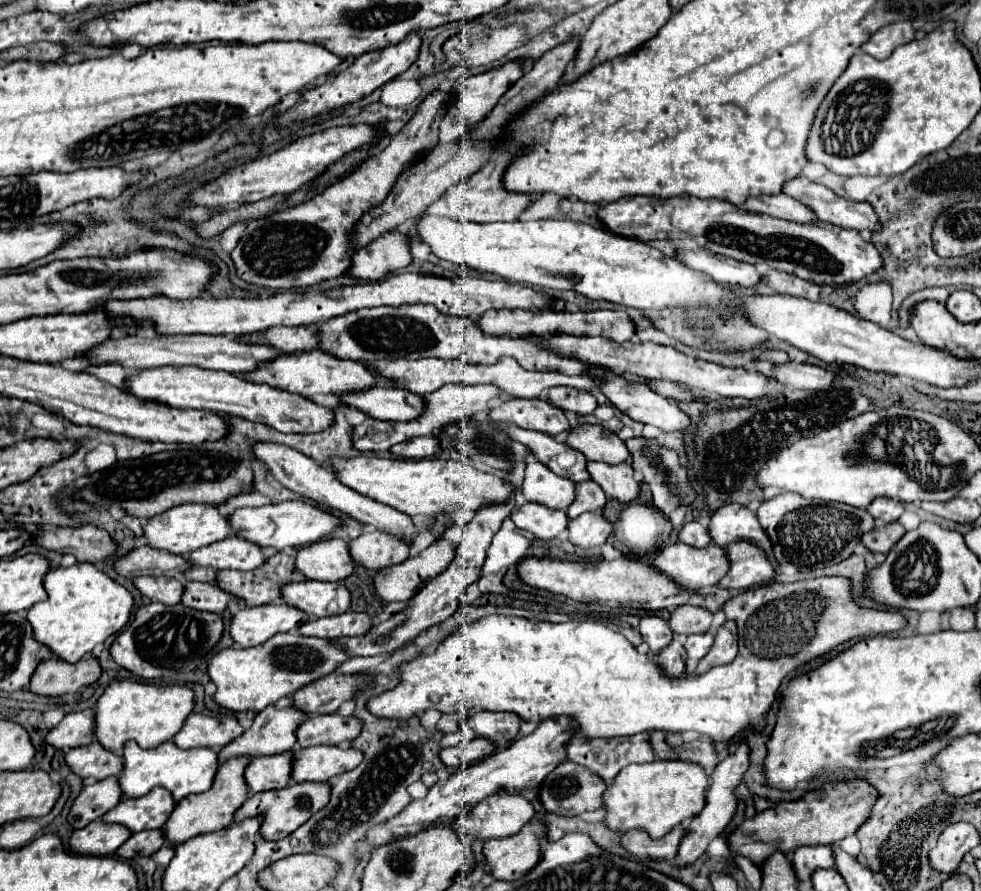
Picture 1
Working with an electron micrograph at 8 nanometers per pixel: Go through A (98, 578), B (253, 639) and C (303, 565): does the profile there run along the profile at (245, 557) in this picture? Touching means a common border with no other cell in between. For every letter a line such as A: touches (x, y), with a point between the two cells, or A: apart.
A: apart
B: apart
C: apart

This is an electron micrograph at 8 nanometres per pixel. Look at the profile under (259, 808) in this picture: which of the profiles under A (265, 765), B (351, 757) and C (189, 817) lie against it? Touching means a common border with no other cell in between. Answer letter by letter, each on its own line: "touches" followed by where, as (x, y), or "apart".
A: touches (279, 788)
B: touches (309, 781)
C: touches (239, 807)

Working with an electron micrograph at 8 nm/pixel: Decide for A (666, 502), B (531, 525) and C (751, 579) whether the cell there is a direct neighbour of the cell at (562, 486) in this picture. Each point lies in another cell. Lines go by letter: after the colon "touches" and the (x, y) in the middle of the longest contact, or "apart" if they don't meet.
A: apart
B: touches (547, 505)
C: apart

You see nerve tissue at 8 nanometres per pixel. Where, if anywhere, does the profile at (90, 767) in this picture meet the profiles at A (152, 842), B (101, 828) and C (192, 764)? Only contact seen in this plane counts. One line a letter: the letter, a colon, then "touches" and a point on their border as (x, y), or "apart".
A: apart
B: apart
C: touches (122, 765)

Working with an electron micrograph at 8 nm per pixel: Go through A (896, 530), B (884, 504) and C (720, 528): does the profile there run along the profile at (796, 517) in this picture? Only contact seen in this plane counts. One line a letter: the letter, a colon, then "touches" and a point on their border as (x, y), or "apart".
A: touches (869, 532)
B: touches (873, 516)
C: touches (765, 533)

